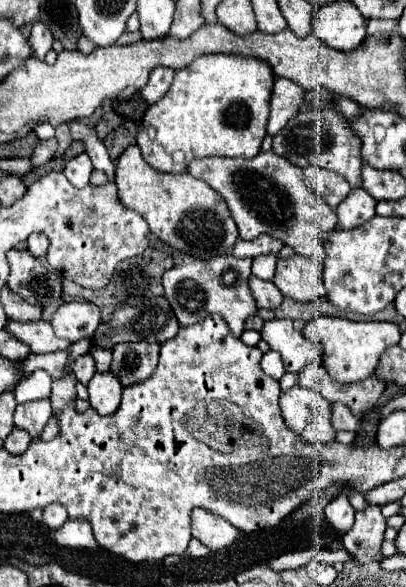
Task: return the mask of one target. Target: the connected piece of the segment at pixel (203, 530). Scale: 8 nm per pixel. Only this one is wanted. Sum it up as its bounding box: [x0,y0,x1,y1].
[192,508,240,550]

